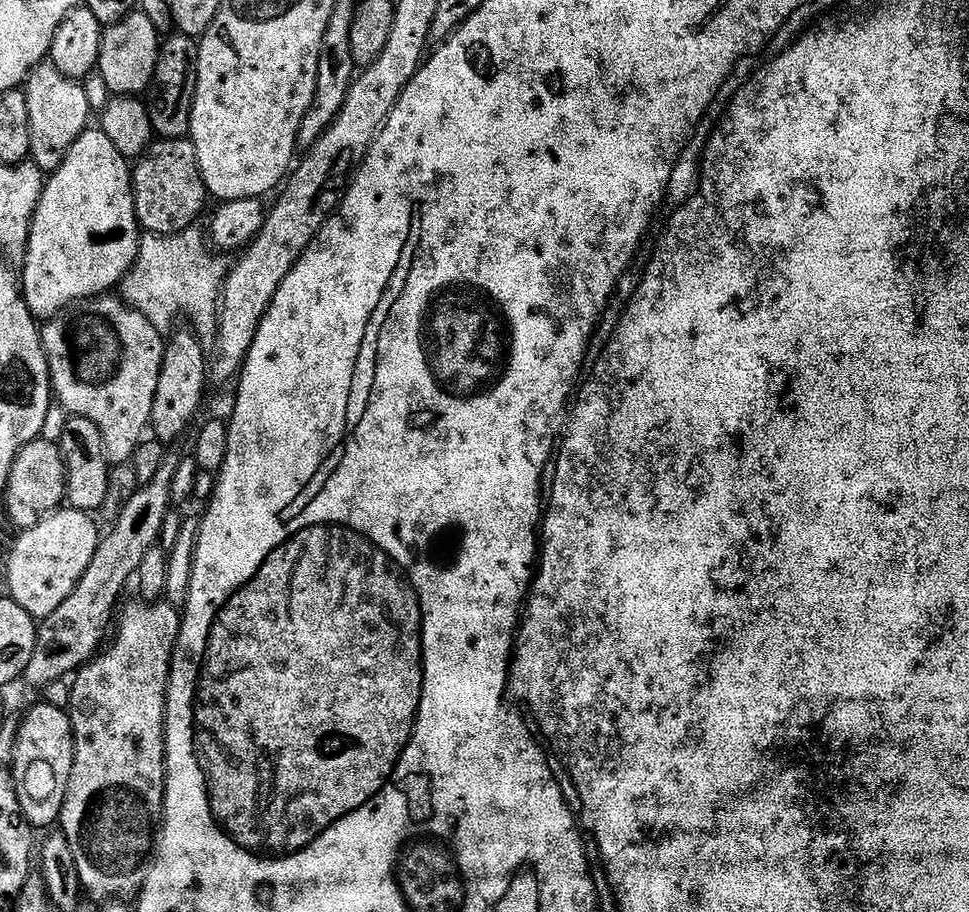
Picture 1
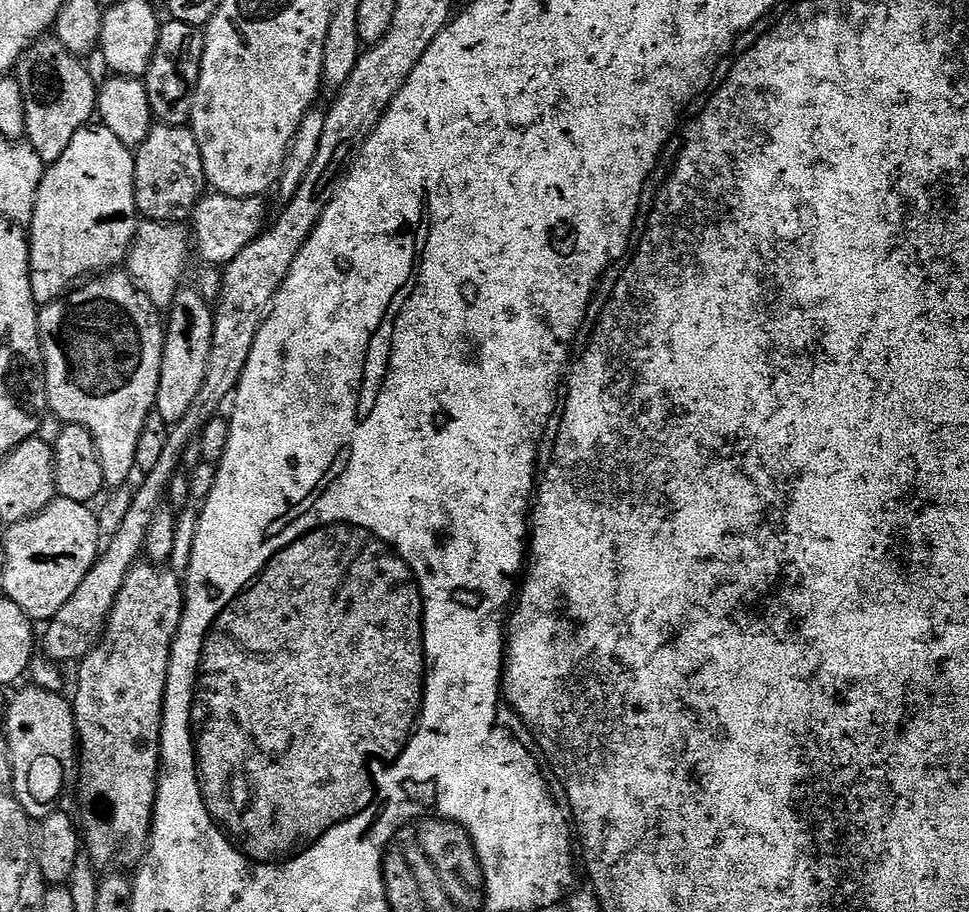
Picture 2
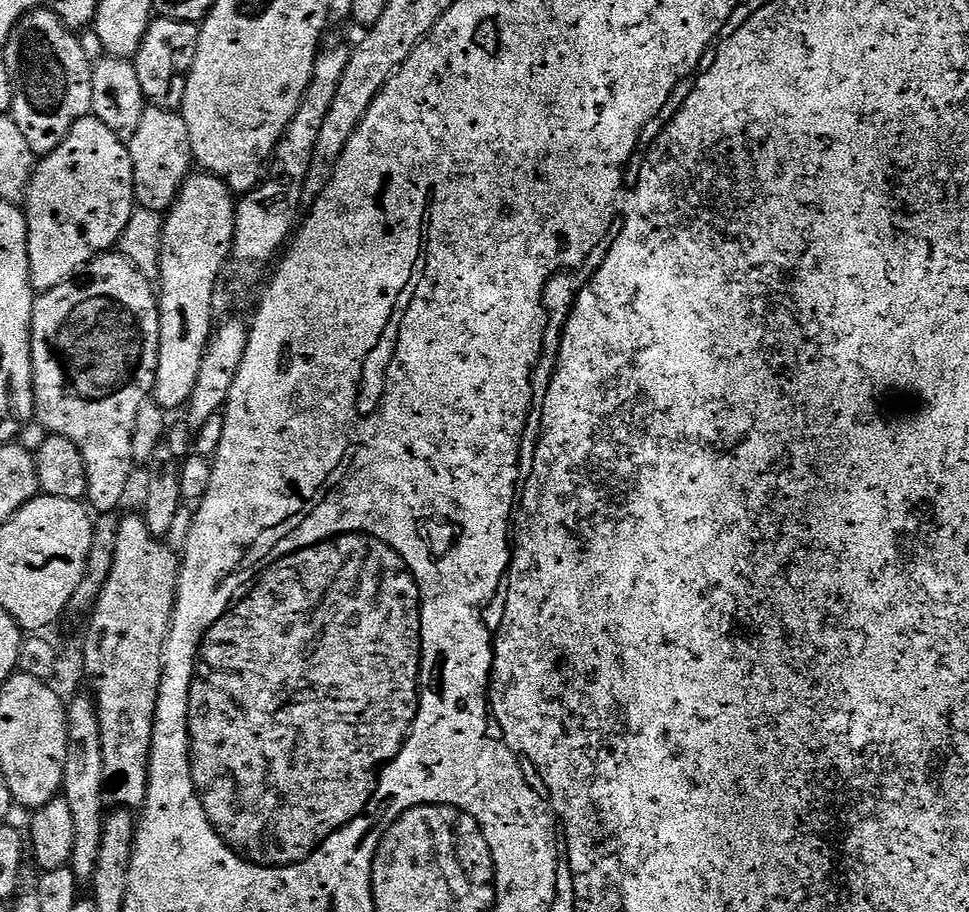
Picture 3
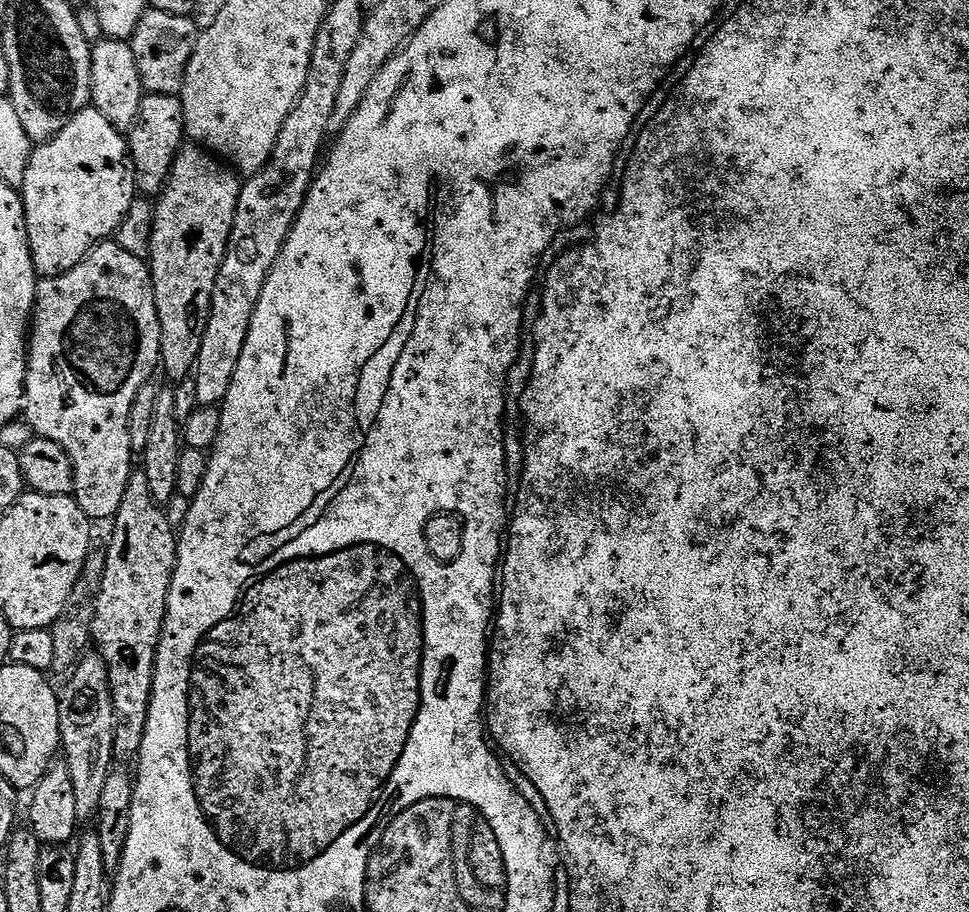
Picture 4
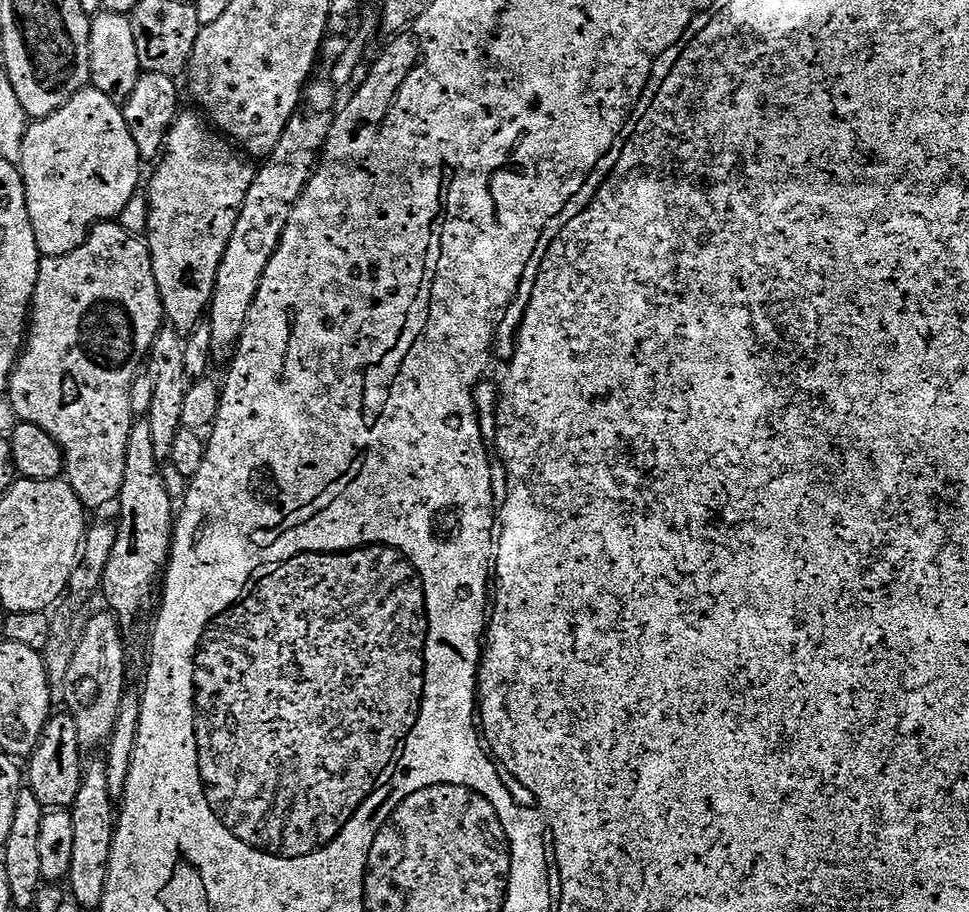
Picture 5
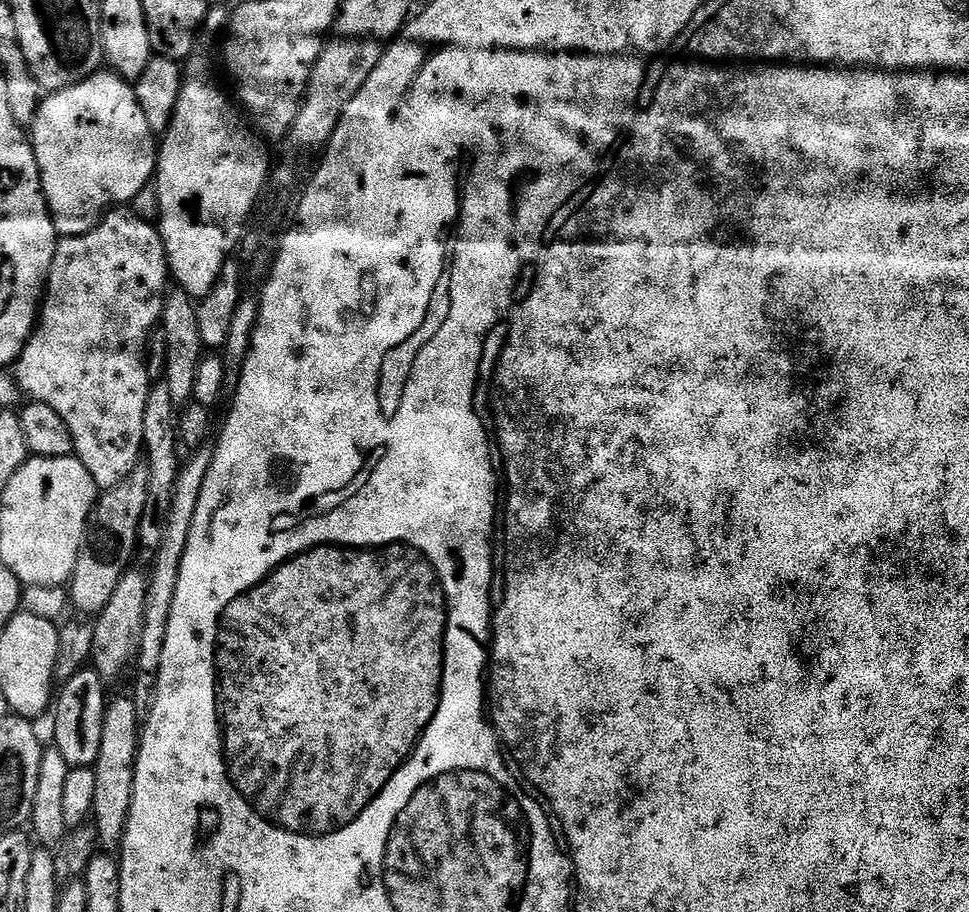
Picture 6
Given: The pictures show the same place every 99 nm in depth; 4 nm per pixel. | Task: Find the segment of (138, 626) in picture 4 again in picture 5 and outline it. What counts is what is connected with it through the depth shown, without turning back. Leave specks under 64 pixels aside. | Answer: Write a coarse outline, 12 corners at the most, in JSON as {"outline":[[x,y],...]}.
{"outline":[[150,422],[133,423],[102,596],[132,620],[172,555]]}

